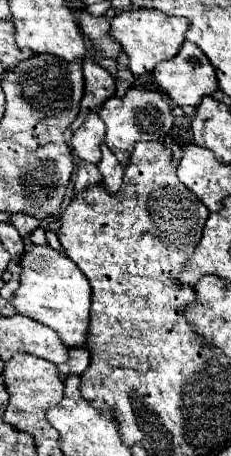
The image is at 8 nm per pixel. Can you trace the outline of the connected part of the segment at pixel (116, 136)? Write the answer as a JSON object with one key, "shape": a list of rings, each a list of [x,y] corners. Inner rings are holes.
{"shape":[[[146,85],[130,87],[124,97],[106,99],[98,113],[100,113],[100,119],[106,123],[106,145],[112,149],[118,161],[124,166],[127,165],[132,149],[138,141],[154,141],[162,133],[170,133],[174,123],[174,117],[164,93]]]}

